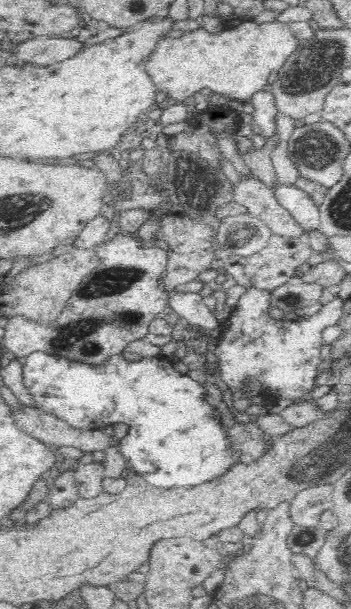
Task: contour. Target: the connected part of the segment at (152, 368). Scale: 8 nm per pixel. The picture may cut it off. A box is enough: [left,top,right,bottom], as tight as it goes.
[22,351,234,485]

